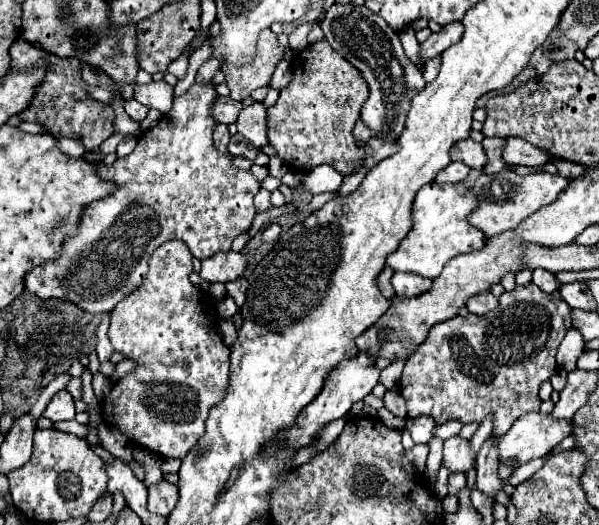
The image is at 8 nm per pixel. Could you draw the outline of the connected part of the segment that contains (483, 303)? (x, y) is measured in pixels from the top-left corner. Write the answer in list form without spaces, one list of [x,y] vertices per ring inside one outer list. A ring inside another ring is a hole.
[[[482,291],[482,293],[476,293],[474,297],[470,297],[466,301],[466,309],[474,315],[484,315],[488,311],[492,311],[494,307],[498,305],[498,299],[490,293],[490,291]]]

